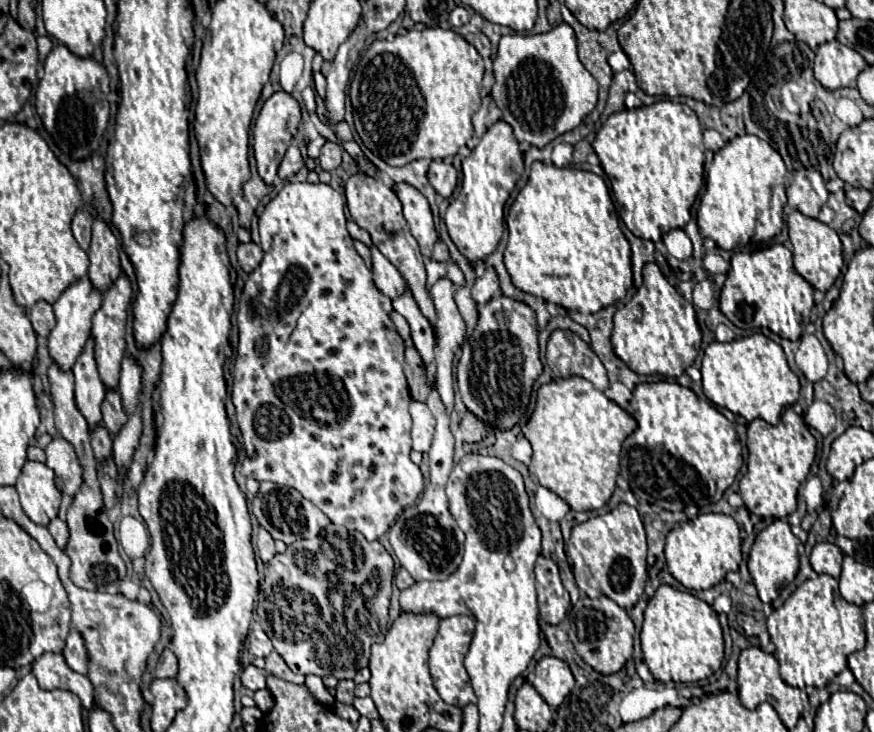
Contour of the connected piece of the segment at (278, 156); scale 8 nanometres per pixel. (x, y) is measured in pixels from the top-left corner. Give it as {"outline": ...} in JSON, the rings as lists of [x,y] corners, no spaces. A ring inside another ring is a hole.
{"outline":[[[276,91],[274,95],[270,95],[262,109],[260,109],[260,115],[254,123],[254,155],[256,155],[256,161],[258,161],[258,173],[260,177],[270,185],[276,177],[276,171],[278,171],[278,165],[288,149],[288,145],[292,141],[293,134],[290,131],[296,131],[299,123],[301,121],[301,108],[286,91]]]}

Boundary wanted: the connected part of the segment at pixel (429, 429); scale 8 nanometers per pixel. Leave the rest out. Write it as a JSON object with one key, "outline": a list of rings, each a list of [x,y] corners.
{"outline":[[[410,401],[410,415],[412,415],[412,449],[426,453],[430,449],[434,437],[434,425],[430,409],[420,401]]]}

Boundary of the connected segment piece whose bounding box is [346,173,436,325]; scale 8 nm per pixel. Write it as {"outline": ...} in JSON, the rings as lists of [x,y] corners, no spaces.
{"outline":[[[356,173],[346,183],[346,201],[348,201],[348,209],[350,209],[352,219],[364,231],[370,233],[372,243],[380,249],[380,253],[384,257],[388,257],[392,261],[392,265],[398,267],[398,271],[402,273],[406,283],[412,287],[412,295],[416,299],[420,311],[424,311],[424,315],[428,315],[428,321],[434,325],[436,311],[434,311],[434,305],[432,305],[428,289],[426,289],[426,271],[424,271],[422,255],[418,249],[418,241],[408,231],[408,223],[404,223],[404,215],[400,211],[400,199],[396,197],[396,193],[390,187],[386,187],[382,181],[372,179],[364,173]]]}

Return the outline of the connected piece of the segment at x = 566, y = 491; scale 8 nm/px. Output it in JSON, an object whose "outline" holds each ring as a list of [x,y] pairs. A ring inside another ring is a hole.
{"outline":[[[578,375],[554,379],[536,393],[536,407],[522,427],[534,455],[530,473],[538,483],[556,491],[574,511],[596,511],[616,489],[622,441],[636,429],[636,421],[610,401],[590,381]]]}

